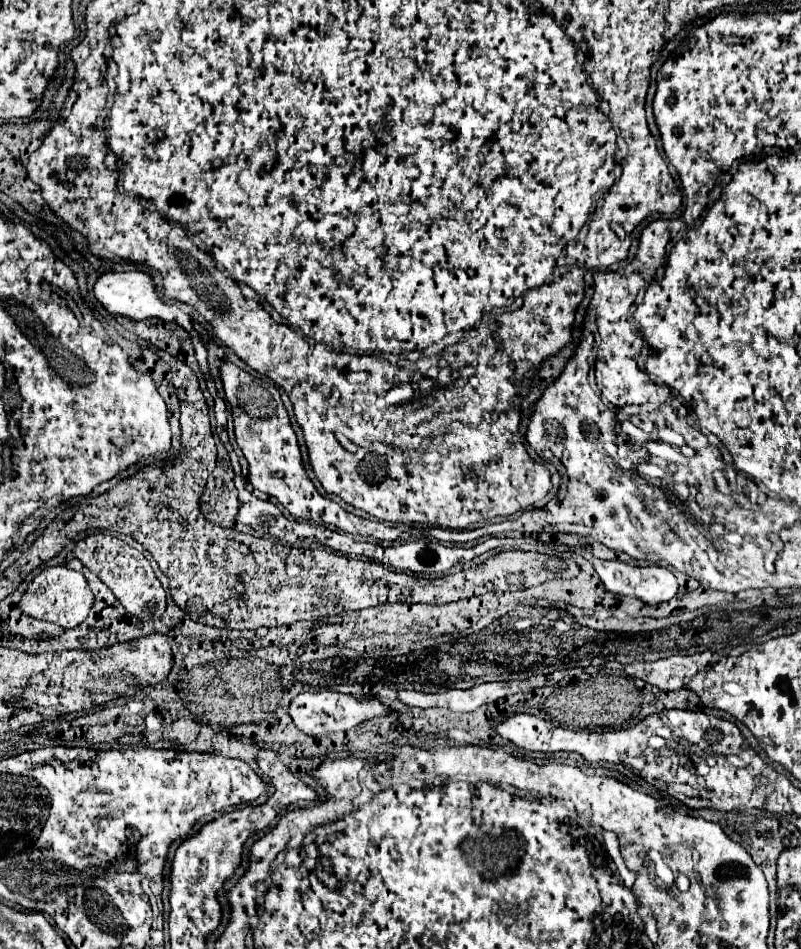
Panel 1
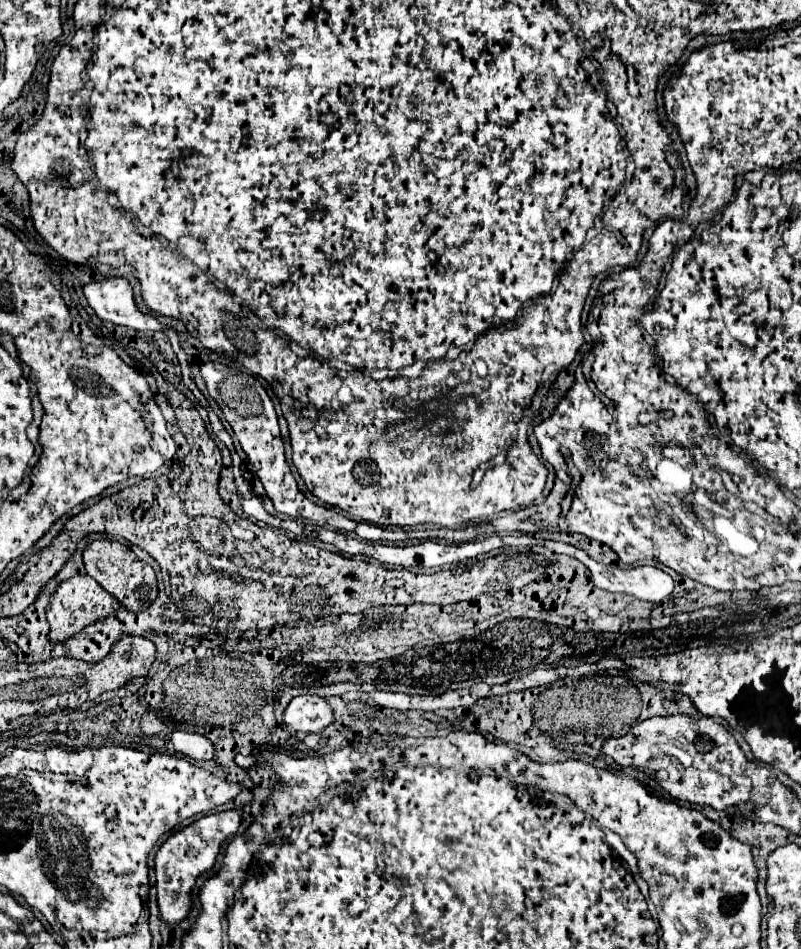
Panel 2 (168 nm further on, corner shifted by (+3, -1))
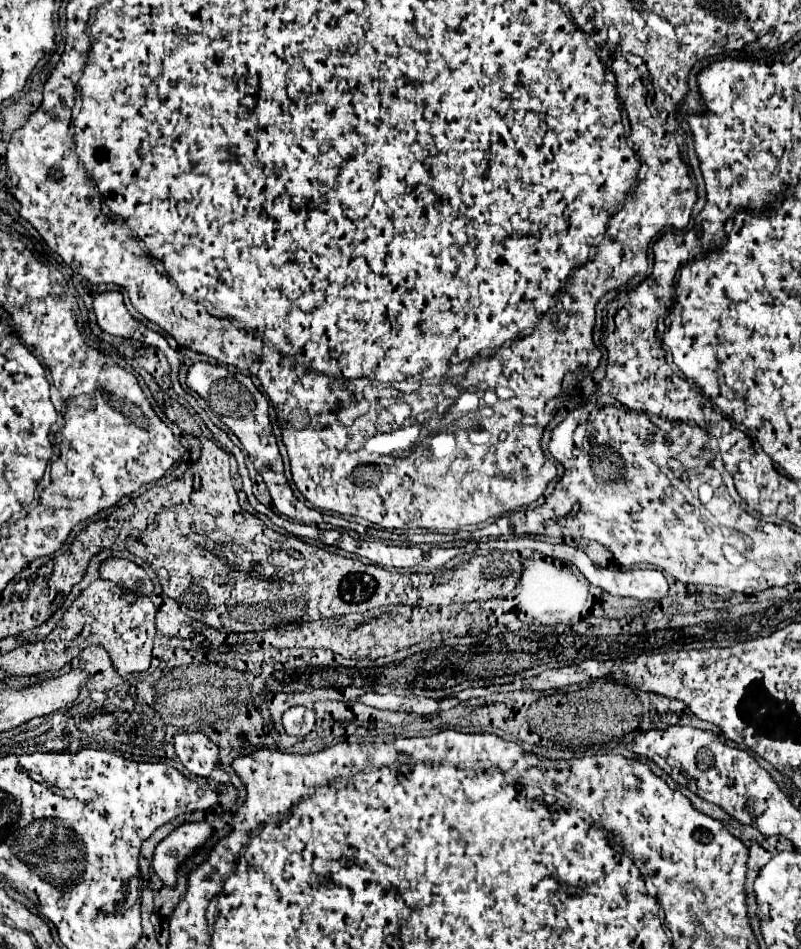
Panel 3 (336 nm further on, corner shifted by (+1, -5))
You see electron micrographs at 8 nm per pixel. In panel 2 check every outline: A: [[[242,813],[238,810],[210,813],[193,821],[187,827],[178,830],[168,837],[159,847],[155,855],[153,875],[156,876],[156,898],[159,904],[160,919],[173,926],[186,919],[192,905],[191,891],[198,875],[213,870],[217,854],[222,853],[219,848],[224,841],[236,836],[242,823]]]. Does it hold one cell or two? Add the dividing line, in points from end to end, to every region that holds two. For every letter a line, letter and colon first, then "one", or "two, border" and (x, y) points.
A: one

